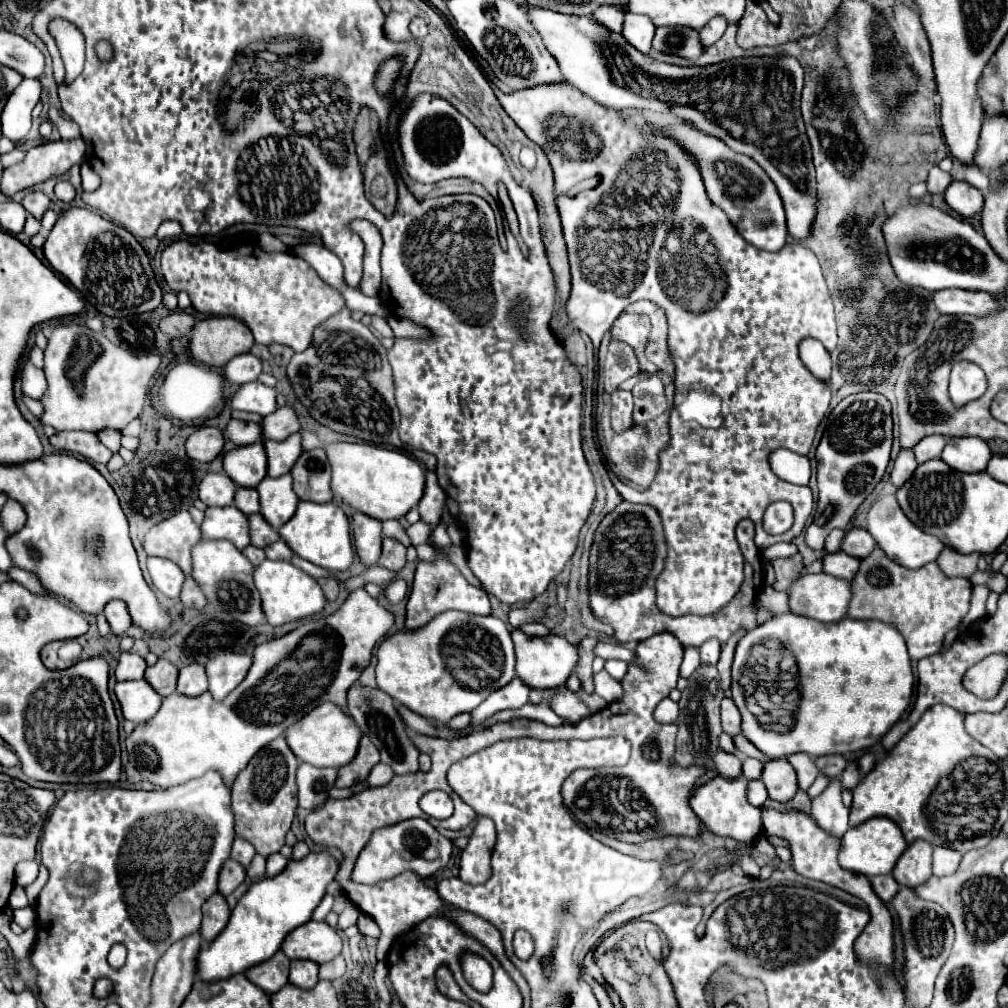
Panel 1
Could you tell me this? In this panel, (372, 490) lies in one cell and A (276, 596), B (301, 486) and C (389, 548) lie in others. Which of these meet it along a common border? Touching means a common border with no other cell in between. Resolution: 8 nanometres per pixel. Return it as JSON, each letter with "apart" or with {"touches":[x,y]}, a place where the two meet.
{"A":"apart","B":{"touches":[331,472]},"C":"apart"}

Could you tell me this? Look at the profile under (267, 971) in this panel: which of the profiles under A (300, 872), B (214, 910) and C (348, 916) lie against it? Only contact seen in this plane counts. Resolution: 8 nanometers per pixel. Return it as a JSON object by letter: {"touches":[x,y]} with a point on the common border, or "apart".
{"A":{"touches":[262,961]},"B":"apart","C":"apart"}

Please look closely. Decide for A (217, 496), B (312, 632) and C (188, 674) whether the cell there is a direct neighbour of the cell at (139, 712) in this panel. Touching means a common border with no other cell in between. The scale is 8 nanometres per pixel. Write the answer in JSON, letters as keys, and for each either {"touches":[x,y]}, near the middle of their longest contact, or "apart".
{"A":"apart","B":{"touches":[153,714]},"C":"apart"}

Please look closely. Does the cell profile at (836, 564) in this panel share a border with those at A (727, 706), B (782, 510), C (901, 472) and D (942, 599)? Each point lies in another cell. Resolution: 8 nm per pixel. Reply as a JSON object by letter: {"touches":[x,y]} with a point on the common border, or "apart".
{"A":"apart","B":"apart","C":"apart","D":{"touches":[857,570]}}

